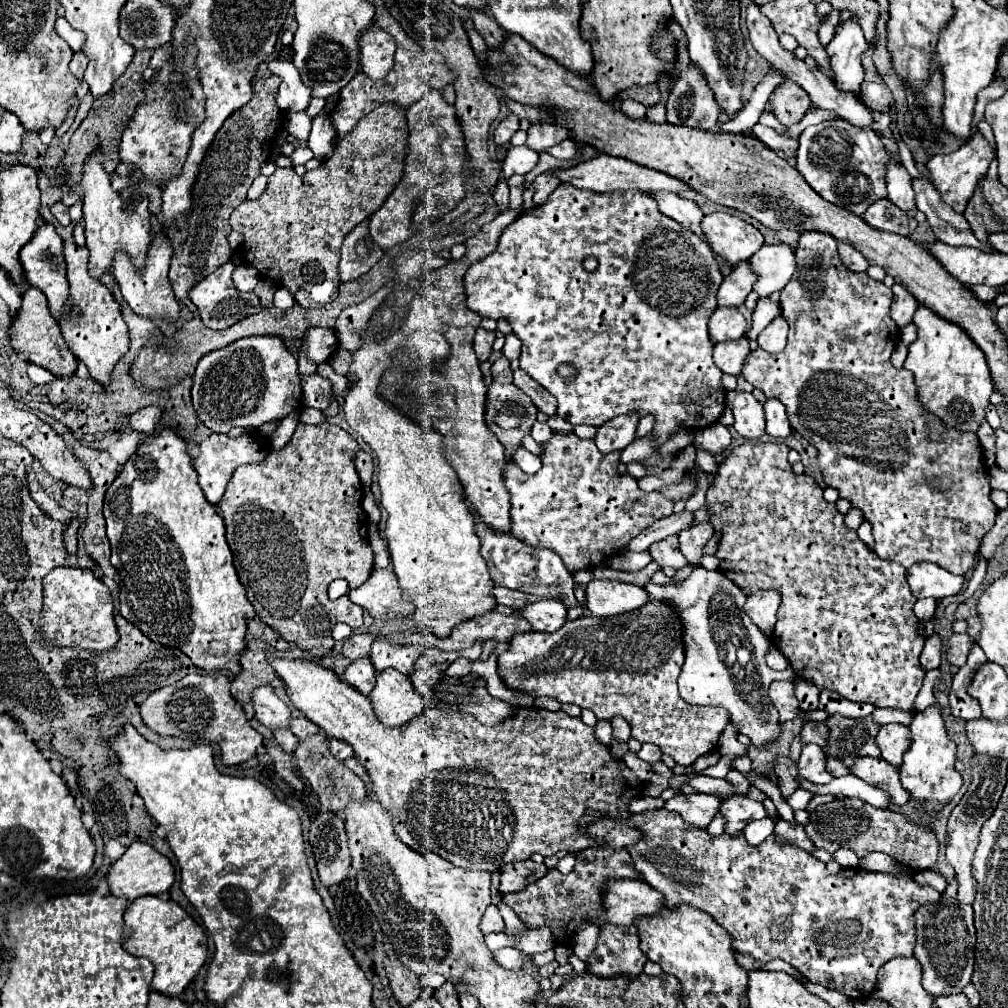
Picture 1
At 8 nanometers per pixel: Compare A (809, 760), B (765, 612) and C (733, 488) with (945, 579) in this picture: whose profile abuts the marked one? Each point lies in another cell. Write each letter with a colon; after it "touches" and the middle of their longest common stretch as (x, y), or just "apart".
A: apart
B: apart
C: touches (909, 586)

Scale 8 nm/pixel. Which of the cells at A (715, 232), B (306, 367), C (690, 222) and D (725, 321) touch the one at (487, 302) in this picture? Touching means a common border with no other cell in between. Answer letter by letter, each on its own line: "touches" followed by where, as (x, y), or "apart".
A: touches (714, 251)
B: apart
C: touches (675, 219)
D: touches (708, 327)

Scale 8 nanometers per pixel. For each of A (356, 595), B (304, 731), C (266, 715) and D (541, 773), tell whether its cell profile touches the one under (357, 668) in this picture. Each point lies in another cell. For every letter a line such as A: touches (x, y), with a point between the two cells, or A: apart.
A: apart
B: apart
C: apart
D: touches (355, 688)

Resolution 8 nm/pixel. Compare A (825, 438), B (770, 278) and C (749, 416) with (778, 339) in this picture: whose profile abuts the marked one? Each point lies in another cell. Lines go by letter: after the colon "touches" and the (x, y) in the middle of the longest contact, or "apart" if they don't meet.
A: touches (786, 338)
B: apart
C: apart

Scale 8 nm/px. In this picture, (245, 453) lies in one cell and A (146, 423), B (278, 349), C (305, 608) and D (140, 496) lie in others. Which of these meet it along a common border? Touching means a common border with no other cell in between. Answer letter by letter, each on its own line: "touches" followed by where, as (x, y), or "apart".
A: apart
B: touches (219, 432)
C: touches (233, 472)
D: touches (199, 484)

